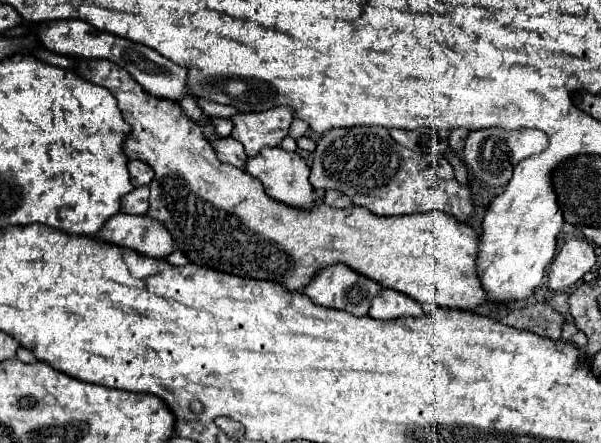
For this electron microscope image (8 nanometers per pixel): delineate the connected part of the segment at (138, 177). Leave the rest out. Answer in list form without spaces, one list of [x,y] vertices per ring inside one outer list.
[[[129,160],[127,168],[129,168],[131,184],[133,184],[135,188],[137,188],[137,186],[145,186],[145,184],[149,184],[151,178],[153,178],[153,170],[151,170],[145,162],[141,162],[141,160]]]

